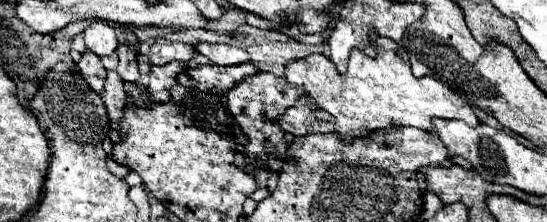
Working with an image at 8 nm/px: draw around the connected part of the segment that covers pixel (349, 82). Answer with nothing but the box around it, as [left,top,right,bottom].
[278,38,480,142]

